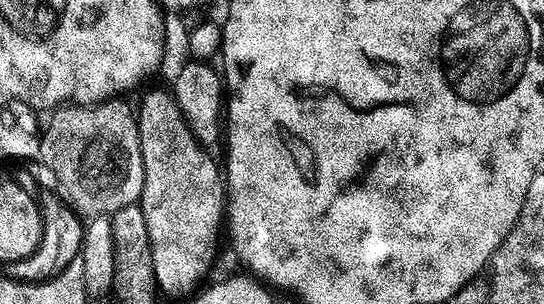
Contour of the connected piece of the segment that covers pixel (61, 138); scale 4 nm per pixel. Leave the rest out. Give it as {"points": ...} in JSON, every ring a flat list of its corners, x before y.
{"points":[[124,99,97,101,91,105,68,103,63,107,57,108,49,117,52,118,46,121,40,134,40,155,38,161,39,164,44,164,45,167,52,172,52,177,56,180,57,185,55,185,55,188,58,190,60,196,80,214,81,218,91,219,94,217,107,217,116,213,122,207,134,205,139,202,140,196,142,195,142,187,144,186,144,168,142,167,142,147,140,146,140,123,133,106,131,109,131,107,124,102]]}

